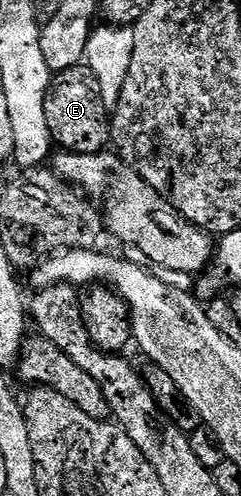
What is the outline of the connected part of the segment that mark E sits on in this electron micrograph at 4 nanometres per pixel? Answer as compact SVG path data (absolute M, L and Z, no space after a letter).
M85 64L53 74L44 103L44 119L53 144L68 153L100 153L110 141L108 106L100 95L100 83Z

